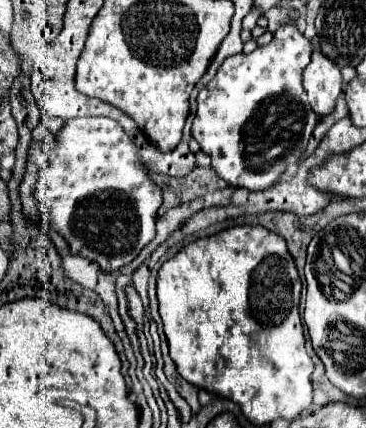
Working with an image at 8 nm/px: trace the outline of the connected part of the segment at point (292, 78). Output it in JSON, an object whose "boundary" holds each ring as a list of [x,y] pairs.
{"boundary":[[[285,24],[283,28],[279,28],[279,30],[273,34],[273,40],[271,40],[267,46],[257,46],[251,54],[229,56],[229,58],[219,66],[217,74],[215,74],[213,80],[207,84],[207,88],[203,88],[203,90],[199,92],[199,96],[197,96],[197,116],[195,116],[195,120],[193,120],[193,130],[191,130],[191,134],[193,134],[193,138],[199,142],[201,152],[211,158],[211,166],[213,166],[215,174],[217,174],[219,178],[223,178],[227,184],[231,184],[231,186],[235,186],[235,188],[247,188],[247,190],[251,190],[251,192],[265,190],[265,188],[273,186],[273,184],[279,180],[279,176],[281,176],[291,164],[297,164],[297,160],[303,156],[303,152],[305,152],[305,148],[307,148],[307,142],[309,142],[309,138],[311,138],[311,134],[313,134],[313,128],[315,128],[315,124],[319,122],[319,116],[309,108],[305,90],[303,90],[303,86],[301,86],[301,72],[303,72],[303,68],[309,64],[311,52],[313,52],[311,42],[309,42],[293,24]]]}

